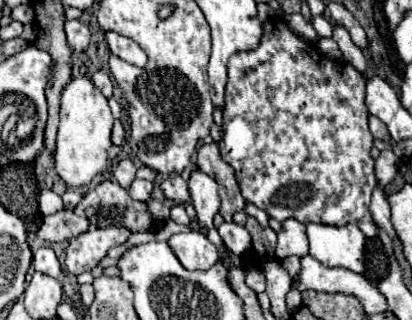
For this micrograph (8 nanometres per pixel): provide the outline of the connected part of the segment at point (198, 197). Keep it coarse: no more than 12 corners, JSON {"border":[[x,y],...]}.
{"border":[[192,171],[188,191],[196,217],[208,229],[222,261],[234,267],[228,249],[212,225],[220,209],[218,183]]}

